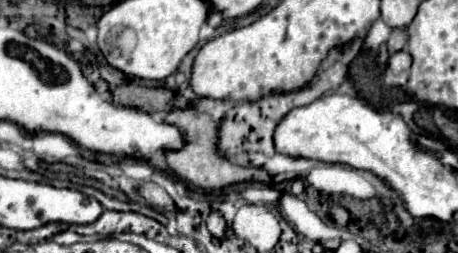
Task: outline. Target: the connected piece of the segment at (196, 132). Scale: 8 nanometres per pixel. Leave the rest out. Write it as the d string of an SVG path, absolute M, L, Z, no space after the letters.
M192 107L188 109L172 109L166 117L166 123L174 123L182 135L186 135L186 147L182 147L182 151L166 151L166 163L168 169L178 175L180 179L202 187L202 189L222 189L226 185L232 183L240 183L240 181L270 181L270 175L258 167L236 167L232 163L228 163L226 159L222 159L222 155L216 149L216 141L218 141L218 121L212 119L206 113L200 113Z

